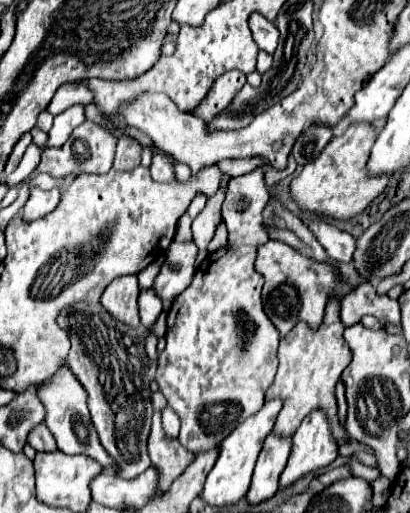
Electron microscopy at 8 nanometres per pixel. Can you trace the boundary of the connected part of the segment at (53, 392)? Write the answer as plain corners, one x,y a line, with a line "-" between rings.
62,363
60,369
48,379
42,381
40,385
36,385
36,395
40,397
44,409
46,409
46,425
52,431
58,447
68,453
84,453
94,457
104,469
116,469
116,463
108,457
108,453
104,451
104,447
100,445
98,437
96,437
96,429
92,427
92,419
88,413
88,405
86,405
86,393
84,387
80,385
80,381
76,381
76,377
72,377
72,371
68,369
68,363

